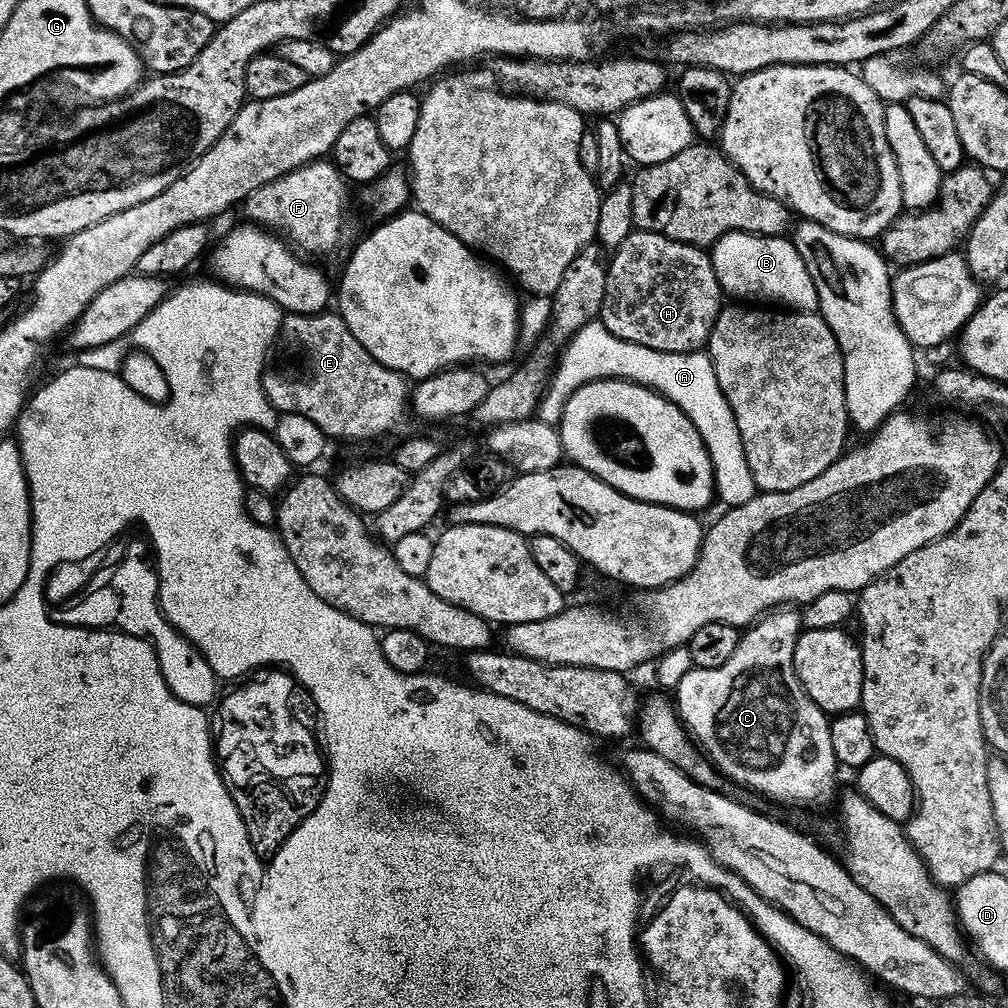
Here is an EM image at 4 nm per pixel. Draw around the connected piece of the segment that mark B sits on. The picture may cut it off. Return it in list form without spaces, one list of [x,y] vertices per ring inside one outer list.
[[[728,232],[725,236],[719,236],[715,244],[711,245],[710,255],[712,257],[712,265],[714,266],[714,274],[719,278],[721,293],[732,295],[732,298],[740,298],[736,296],[753,296],[756,302],[772,302],[768,300],[781,300],[783,307],[788,310],[797,312],[814,312],[819,309],[818,290],[814,290],[814,278],[810,278],[810,274],[806,270],[806,262],[802,262],[802,258],[797,253],[791,239],[785,238],[783,235],[778,236],[759,236],[757,232]]]

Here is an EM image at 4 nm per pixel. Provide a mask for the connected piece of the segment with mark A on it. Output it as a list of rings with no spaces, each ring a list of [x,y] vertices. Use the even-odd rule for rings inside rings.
[[[707,351],[648,352],[646,358],[649,364],[640,364],[636,368],[635,375],[639,383],[645,384],[647,388],[653,388],[670,402],[674,402],[684,411],[686,418],[694,422],[710,454],[714,474],[714,492],[718,500],[721,500],[728,508],[737,508],[750,502],[754,494],[750,466],[746,462],[742,438],[732,407],[726,402],[718,386],[718,378],[714,374],[714,366],[710,362]]]

